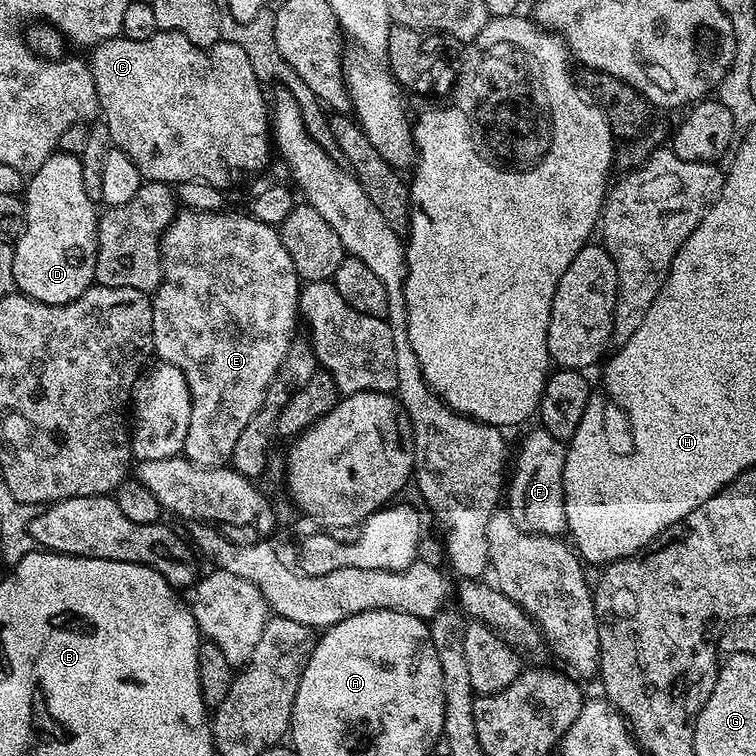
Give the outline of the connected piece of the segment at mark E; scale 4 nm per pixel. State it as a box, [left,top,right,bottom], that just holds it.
[151,211,302,468]

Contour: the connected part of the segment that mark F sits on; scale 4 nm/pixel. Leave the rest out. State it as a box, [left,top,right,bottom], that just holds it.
[506,426,568,537]

